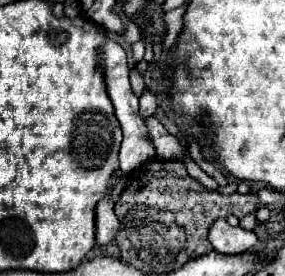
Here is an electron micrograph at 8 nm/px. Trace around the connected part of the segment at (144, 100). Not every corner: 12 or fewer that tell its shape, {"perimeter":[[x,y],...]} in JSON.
{"perimeter":[[145,88],[139,96],[141,116],[153,116],[155,96]]}

